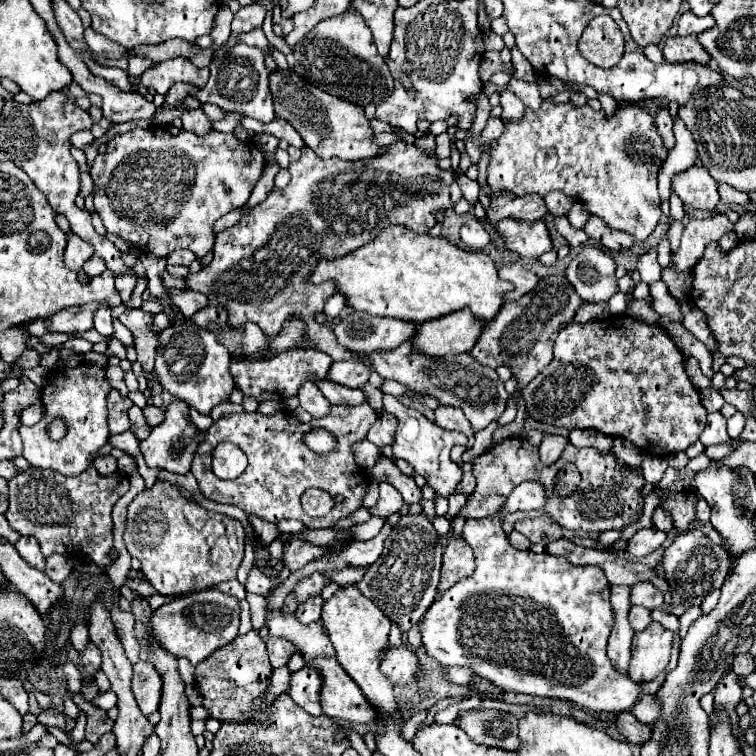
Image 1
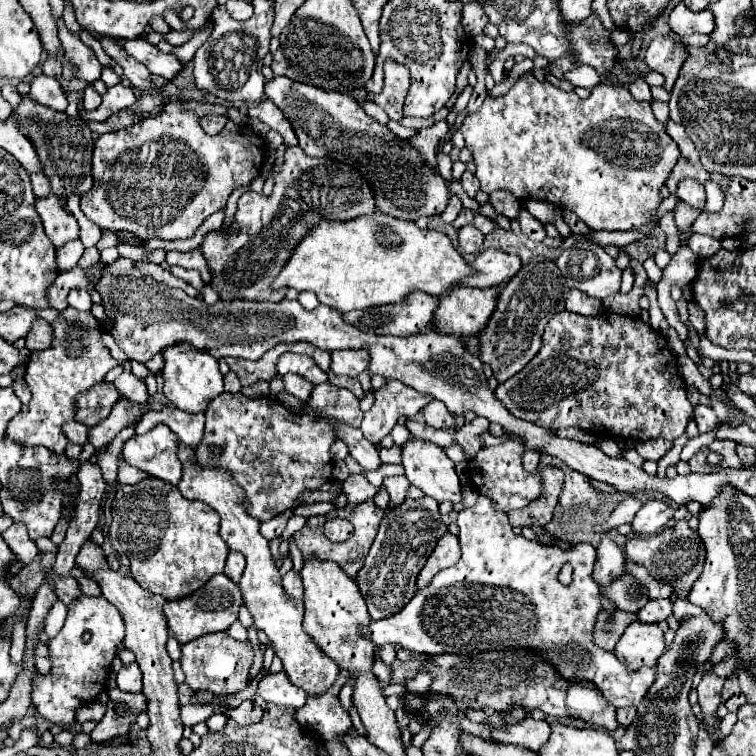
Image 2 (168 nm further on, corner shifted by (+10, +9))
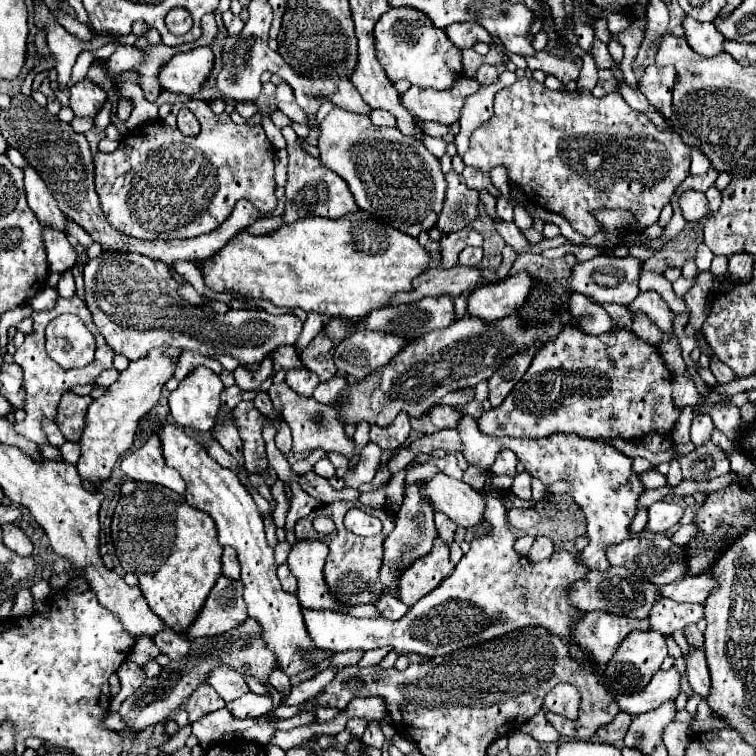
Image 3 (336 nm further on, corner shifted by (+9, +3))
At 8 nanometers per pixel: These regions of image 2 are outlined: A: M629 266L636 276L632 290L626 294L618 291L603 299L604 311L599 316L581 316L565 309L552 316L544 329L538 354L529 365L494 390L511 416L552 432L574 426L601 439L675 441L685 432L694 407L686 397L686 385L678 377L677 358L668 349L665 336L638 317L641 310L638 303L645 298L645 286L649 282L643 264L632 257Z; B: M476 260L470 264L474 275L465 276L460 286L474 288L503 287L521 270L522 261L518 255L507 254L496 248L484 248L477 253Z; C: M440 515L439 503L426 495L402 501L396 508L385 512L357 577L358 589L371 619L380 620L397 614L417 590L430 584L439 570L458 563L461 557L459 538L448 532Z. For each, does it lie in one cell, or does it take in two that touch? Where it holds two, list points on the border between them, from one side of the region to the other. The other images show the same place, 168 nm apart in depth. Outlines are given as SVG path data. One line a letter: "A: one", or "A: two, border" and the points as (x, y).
A: two, border (604, 310), (621, 313), (638, 317)
B: one
C: two, border (447, 532), (436, 542), (425, 563), (417, 573), (415, 581), (417, 589)

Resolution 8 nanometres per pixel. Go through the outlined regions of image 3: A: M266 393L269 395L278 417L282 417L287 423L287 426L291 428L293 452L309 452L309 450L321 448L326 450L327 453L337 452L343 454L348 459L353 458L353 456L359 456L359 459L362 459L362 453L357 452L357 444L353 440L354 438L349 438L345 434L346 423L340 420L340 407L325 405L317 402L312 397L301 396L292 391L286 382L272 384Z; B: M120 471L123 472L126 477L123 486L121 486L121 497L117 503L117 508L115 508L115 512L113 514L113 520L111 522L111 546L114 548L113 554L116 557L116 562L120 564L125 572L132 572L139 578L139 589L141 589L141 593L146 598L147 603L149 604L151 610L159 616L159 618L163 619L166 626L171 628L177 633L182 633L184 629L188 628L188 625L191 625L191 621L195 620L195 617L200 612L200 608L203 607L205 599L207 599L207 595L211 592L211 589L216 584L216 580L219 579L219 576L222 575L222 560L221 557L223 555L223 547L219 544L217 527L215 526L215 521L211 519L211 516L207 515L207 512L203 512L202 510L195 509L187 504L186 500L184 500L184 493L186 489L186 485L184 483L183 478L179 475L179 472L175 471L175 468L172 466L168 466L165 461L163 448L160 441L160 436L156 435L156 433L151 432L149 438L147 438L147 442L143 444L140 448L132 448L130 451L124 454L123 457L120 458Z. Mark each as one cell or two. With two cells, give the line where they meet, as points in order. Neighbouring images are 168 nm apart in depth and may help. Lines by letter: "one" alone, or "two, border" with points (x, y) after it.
A: one
B: two, border (126, 479), (130, 478), (136, 481), (149, 481), (158, 485), (164, 485), (182, 496)

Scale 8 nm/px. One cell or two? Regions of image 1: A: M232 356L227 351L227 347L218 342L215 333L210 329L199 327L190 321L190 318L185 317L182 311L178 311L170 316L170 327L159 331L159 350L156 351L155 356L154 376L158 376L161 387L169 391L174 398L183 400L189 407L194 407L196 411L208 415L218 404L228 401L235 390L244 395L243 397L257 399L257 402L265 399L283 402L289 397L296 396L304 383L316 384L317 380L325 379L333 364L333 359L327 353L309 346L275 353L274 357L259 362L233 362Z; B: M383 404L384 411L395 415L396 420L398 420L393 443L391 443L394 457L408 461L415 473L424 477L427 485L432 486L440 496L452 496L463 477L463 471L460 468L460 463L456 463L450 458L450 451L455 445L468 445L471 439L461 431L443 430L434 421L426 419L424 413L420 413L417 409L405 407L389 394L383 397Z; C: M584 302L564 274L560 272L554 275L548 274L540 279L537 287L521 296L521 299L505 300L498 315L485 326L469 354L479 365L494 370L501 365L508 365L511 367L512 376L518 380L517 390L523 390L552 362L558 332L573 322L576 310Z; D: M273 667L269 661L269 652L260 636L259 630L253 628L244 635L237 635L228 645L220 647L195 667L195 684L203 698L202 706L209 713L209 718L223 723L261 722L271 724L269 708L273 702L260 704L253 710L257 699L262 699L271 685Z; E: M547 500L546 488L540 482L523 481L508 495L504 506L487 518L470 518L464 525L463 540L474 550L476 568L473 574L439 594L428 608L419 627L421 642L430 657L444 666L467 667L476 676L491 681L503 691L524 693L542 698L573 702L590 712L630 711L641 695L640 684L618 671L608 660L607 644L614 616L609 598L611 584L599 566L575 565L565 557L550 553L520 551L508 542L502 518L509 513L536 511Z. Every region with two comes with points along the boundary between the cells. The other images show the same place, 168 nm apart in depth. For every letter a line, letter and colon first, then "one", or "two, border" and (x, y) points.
A: two, border (232, 362), (229, 364), (229, 371), (232, 375), (235, 389)
B: one
C: one
D: one
E: one

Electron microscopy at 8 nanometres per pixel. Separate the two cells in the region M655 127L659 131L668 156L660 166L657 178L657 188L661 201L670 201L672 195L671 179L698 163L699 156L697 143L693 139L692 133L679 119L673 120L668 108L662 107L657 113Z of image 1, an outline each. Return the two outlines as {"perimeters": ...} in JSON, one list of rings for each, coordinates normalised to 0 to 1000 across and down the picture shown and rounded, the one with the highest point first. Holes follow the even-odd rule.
{"perimeters":[[[[876,142],[869,152],[866,168],[872,173],[872,179],[873,183],[876,183],[880,197],[886,201],[892,197],[894,189],[893,176],[890,172],[890,155],[886,153],[886,148],[882,142]]],[[[899,156],[892,159],[890,172],[894,183],[893,194],[878,210],[869,235],[873,265],[884,267],[889,258],[888,237],[890,231],[911,224],[911,221],[922,217],[925,212],[922,189],[919,189],[915,176]]]]}

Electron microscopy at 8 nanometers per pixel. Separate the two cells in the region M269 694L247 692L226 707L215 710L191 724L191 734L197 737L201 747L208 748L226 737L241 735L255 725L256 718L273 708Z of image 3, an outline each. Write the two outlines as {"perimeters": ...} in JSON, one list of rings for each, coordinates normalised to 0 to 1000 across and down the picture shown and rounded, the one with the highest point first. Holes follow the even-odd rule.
{"perimeters":[[[[327,915],[310,929],[299,930],[300,938],[306,939],[312,950],[343,950],[353,944],[361,937],[361,923],[356,918],[337,918]]],[[[300,935],[284,939],[253,958],[253,971],[261,975],[266,988],[275,989],[299,975],[319,972],[337,959],[339,951],[312,950]]]]}

